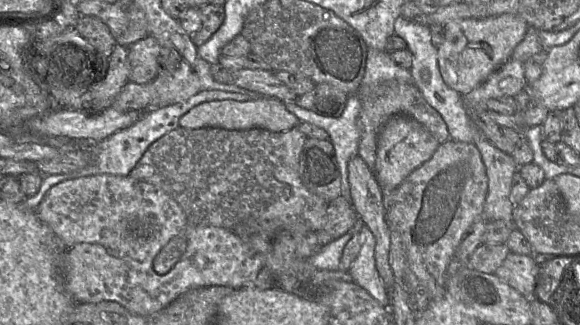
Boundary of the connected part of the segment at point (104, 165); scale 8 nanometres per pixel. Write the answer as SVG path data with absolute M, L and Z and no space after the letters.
M200 90L198 93L185 101L143 111L140 118L133 125L122 129L99 142L93 143L92 148L89 148L92 153L92 162L89 165L69 174L44 176L38 192L33 196L27 197L22 202L22 204L29 209L35 210L45 197L47 191L54 185L64 180L100 174L128 176L149 146L164 136L166 133L179 127L179 119L191 108L203 102L224 99L248 101L250 100L250 97L247 94L238 92L222 90Z

